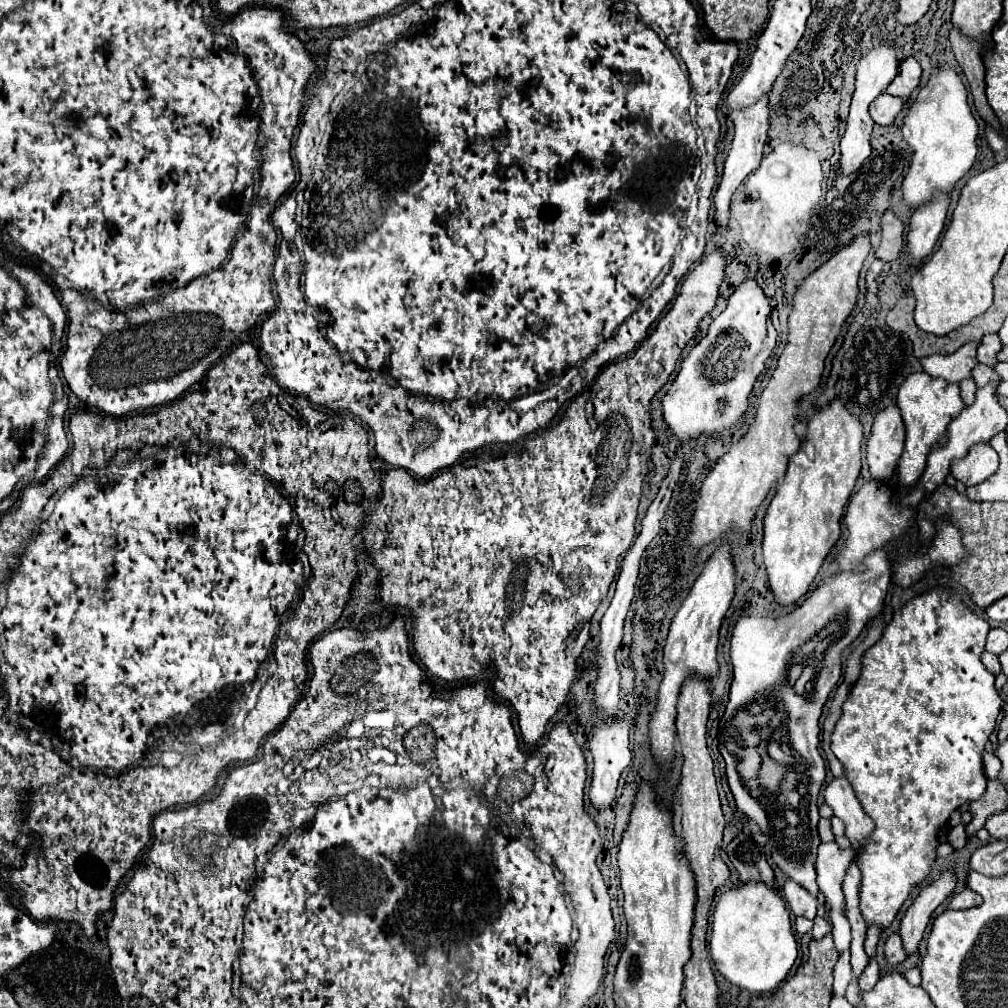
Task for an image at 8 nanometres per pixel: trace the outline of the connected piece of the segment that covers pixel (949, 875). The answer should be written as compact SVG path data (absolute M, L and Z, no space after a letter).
M943 870L937 878L933 878L931 884L921 888L917 898L913 900L913 904L905 912L905 916L901 920L899 934L903 938L903 944L905 944L905 950L907 950L909 956L917 952L917 946L919 946L919 942L923 938L927 922L931 920L937 906L947 896L951 896L955 886L957 886L955 870Z

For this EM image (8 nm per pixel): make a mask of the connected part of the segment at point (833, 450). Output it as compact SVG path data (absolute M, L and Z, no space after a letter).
M835 400L815 412L799 452L789 458L785 480L763 520L763 562L775 602L783 608L799 604L827 554L841 538L841 518L861 472L861 440L863 428L859 420Z

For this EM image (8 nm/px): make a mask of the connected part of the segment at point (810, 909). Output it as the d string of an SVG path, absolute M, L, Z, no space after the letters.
M793 880L785 882L785 886L783 886L783 898L785 898L789 910L795 916L805 916L809 920L813 920L817 916L817 908L819 908L817 898L811 896L805 888L795 884Z

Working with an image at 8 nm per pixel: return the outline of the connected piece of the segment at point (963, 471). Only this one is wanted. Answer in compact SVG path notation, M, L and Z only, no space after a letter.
M979 442L967 452L967 456L951 462L951 474L965 486L975 486L987 480L999 468L999 456L989 442Z

